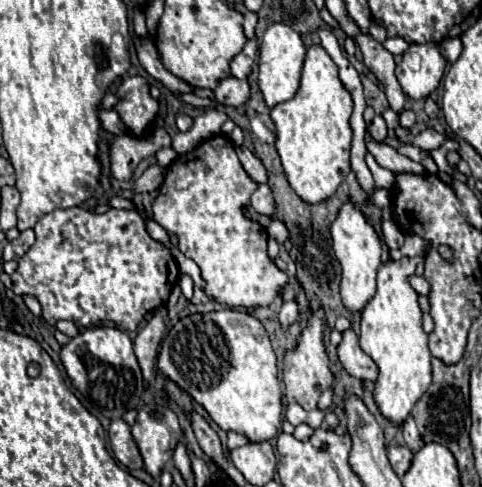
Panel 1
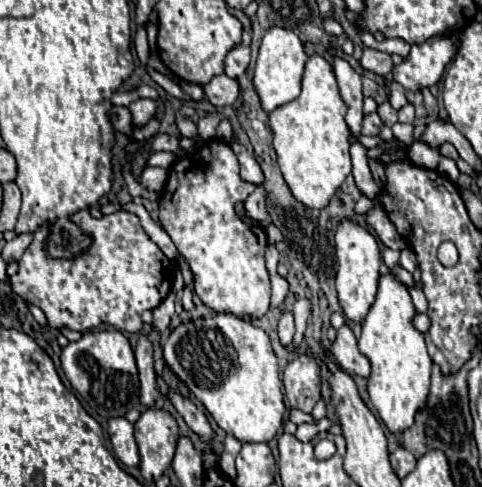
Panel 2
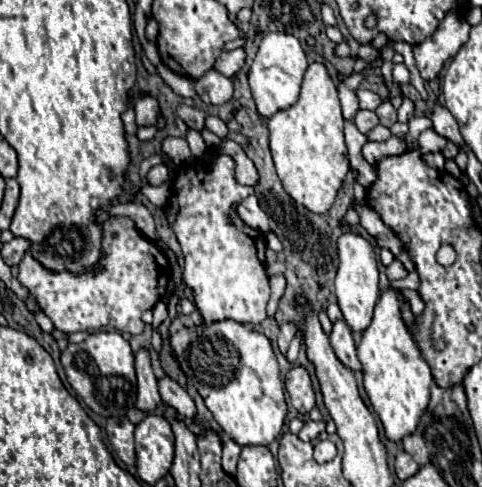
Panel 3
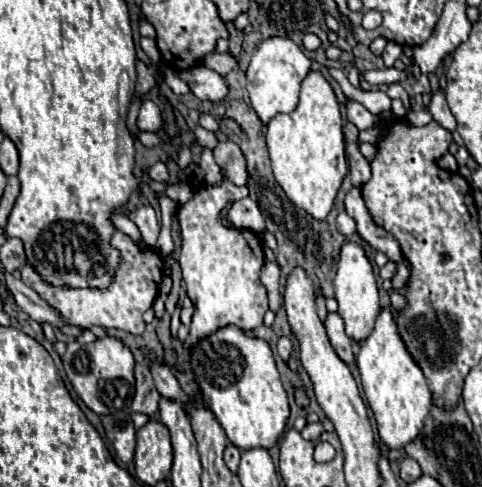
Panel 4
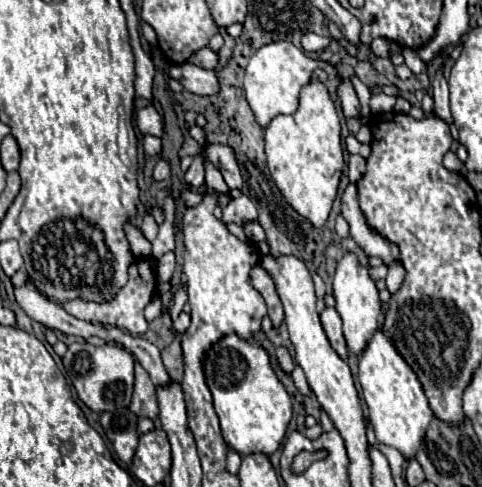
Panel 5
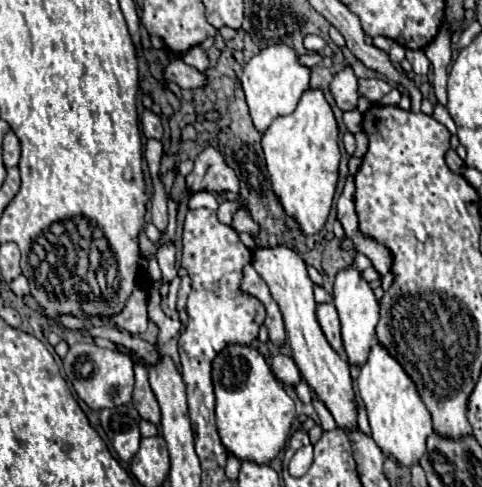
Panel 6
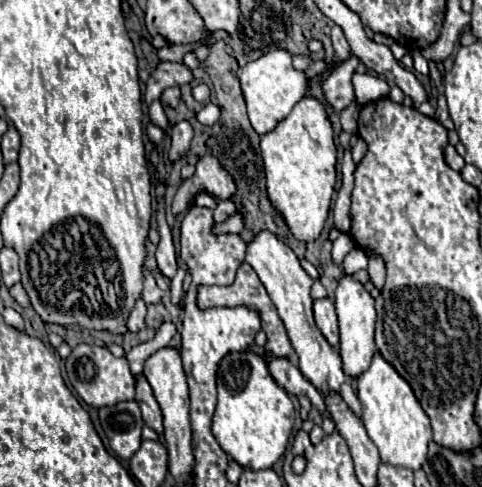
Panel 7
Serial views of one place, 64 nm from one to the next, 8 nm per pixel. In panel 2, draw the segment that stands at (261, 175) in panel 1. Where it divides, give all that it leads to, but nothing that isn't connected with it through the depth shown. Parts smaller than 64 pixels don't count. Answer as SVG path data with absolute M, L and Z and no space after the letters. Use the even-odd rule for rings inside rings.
M232 142L230 144L234 154L238 156L240 160L240 176L246 180L246 182L252 182L252 184L262 184L264 182L264 174L260 172L260 164L256 162L256 158L240 144Z

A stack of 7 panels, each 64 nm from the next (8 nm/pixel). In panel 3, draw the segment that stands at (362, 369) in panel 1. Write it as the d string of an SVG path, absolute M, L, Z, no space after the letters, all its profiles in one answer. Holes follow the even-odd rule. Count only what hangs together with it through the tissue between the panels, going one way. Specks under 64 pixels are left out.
M344 320L334 324L332 336L330 336L330 344L332 344L338 360L346 368L350 368L354 372L362 370L362 364L360 364L360 360L356 356L356 344L354 344L354 338L352 338L352 330L348 328L348 324Z

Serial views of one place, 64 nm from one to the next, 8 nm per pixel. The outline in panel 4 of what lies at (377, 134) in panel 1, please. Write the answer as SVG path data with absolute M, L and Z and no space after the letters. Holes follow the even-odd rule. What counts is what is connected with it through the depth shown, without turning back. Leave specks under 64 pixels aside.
M348 102L346 104L346 112L348 112L348 120L358 128L358 130L366 130L378 124L378 116L374 116L372 112L368 112L362 104L358 102Z

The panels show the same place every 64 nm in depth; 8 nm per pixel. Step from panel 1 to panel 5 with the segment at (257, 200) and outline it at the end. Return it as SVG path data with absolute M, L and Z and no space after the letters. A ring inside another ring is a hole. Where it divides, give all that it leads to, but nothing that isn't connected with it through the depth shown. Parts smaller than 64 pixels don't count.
M240 196L240 198L230 200L228 206L222 210L222 218L226 224L234 222L238 226L244 226L248 222L258 222L256 216L258 216L258 210L252 204L252 200L248 200L248 196Z

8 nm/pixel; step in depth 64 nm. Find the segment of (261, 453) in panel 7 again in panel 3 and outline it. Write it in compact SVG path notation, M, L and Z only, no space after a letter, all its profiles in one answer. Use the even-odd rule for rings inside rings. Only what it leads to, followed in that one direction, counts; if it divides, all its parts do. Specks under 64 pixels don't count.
M218 320L212 324L200 322L192 328L184 326L174 336L170 336L170 352L174 354L180 370L204 398L206 408L214 414L214 420L234 442L240 446L268 446L280 434L288 412L284 402L284 382L280 378L278 360L272 352L272 346L262 332L256 332L252 326L240 324L236 320Z

